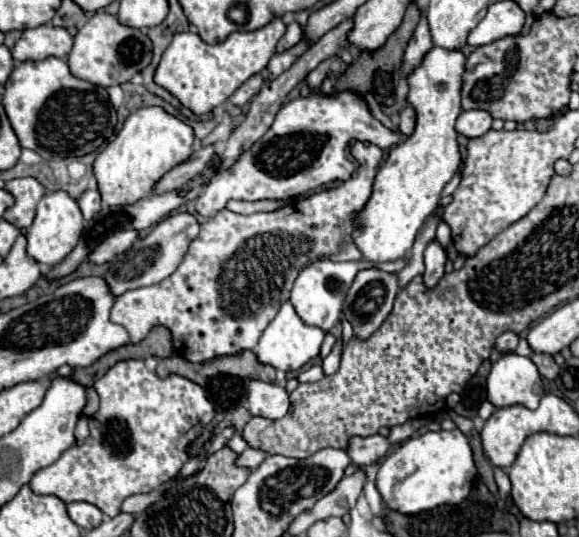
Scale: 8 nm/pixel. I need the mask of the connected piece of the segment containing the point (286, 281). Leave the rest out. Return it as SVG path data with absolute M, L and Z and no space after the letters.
M355 142L351 146L353 158L359 158L359 174L345 180L339 188L321 190L309 198L303 198L295 204L283 206L273 212L257 212L251 216L241 216L229 210L221 210L215 218L209 218L201 224L199 236L191 242L189 252L185 254L179 268L165 280L153 286L127 290L117 296L115 306L111 308L111 322L127 328L130 343L138 344L153 326L161 324L171 330L173 346L179 356L187 362L207 362L217 356L229 356L243 350L253 350L265 326L275 318L277 310L289 300L293 282L297 274L321 260L361 260L361 250L353 246L353 214L365 208L369 200L373 178L381 162L381 148L373 144Z

